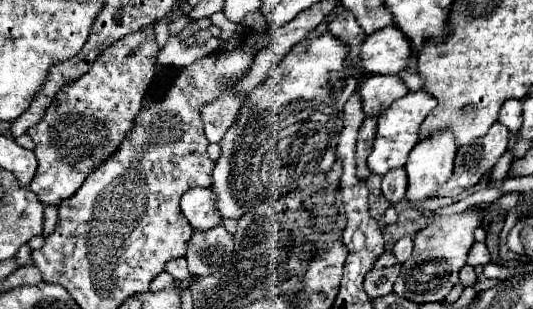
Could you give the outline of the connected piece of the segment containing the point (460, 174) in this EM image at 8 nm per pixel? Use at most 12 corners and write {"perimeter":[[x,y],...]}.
{"perimeter":[[495,121],[475,145],[457,149],[439,197],[471,189],[505,153],[509,129]]}

